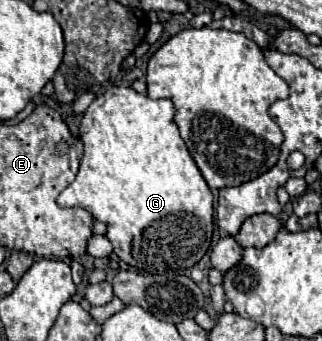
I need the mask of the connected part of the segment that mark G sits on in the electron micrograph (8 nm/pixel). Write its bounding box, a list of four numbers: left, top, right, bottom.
[57,85,213,274]

